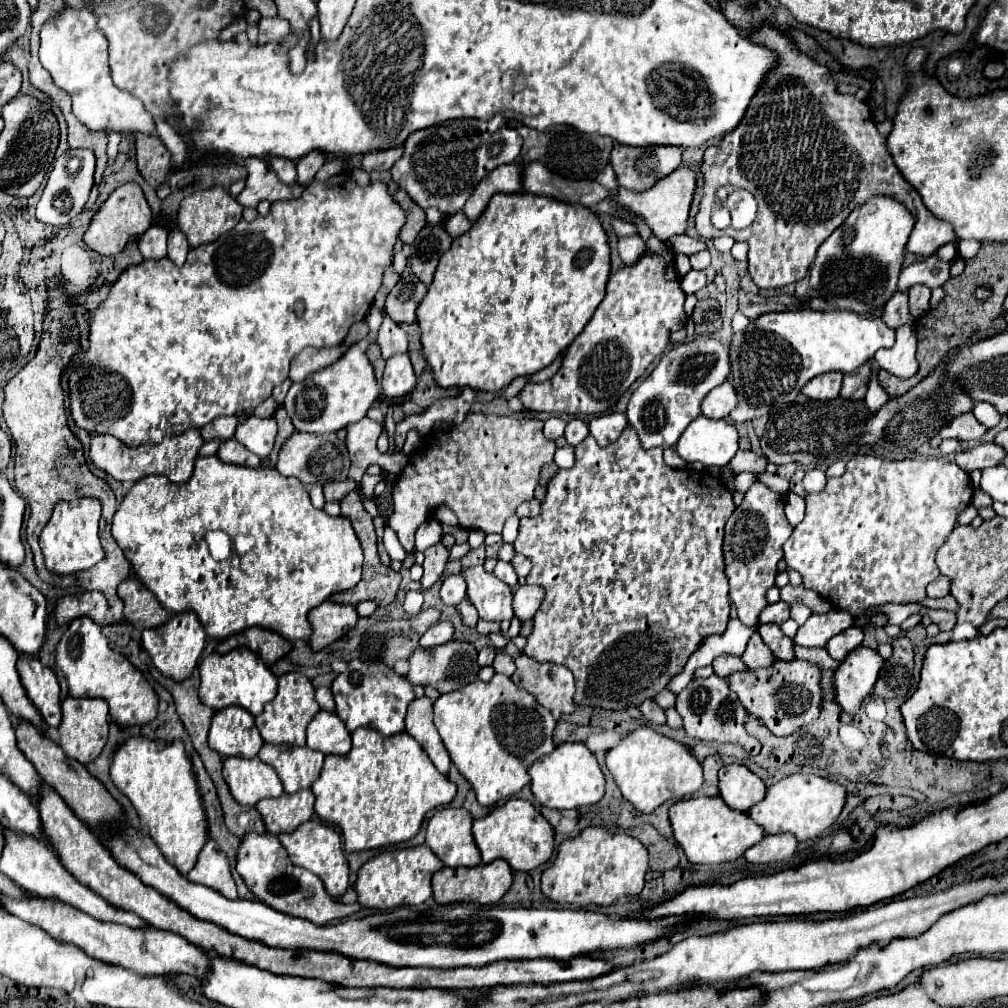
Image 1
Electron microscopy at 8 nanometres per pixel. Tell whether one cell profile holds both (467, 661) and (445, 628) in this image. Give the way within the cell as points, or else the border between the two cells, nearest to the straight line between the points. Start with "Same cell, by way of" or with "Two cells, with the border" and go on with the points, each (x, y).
Two cells, with the border (418, 647), (430, 648), (431, 646), (440, 646), (441, 644), (445, 644), (445, 642), (454, 639)

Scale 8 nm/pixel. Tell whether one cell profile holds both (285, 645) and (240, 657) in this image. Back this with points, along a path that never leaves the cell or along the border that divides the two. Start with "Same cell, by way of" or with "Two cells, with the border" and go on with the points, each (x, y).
Two cells, with the border (216, 651), (226, 654), (235, 648), (245, 647), (251, 652), (257, 653), (257, 656), (267, 666), (271, 667)

